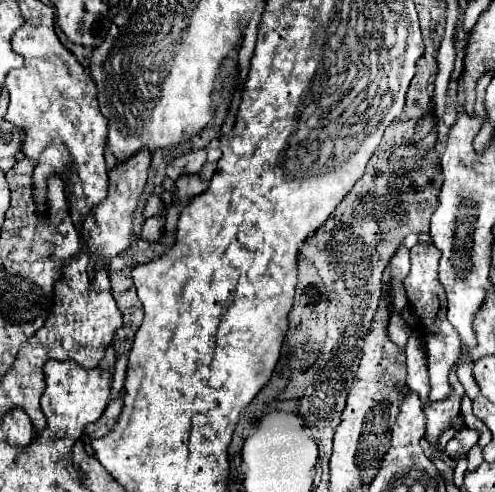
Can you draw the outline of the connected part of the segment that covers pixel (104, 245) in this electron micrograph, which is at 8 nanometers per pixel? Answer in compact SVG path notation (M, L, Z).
M141 149L131 159L115 163L115 167L109 171L109 193L107 193L107 197L83 221L83 229L89 233L93 245L97 247L97 255L101 259L111 259L129 247L133 211L137 207L139 195L143 193L149 163L151 163L151 151L149 149Z

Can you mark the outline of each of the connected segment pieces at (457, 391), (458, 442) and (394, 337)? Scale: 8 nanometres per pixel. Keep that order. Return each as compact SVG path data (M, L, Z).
M453 365L451 373L449 373L449 385L451 385L451 395L445 401L439 403L431 403L425 407L425 415L427 415L427 441L431 445L437 447L437 439L443 435L443 431L449 429L449 419L455 417L459 413L459 405L461 405L461 397L465 395L465 389L459 387L459 379L457 379L457 365Z
M461 429L455 433L455 437L447 443L447 453L467 453L479 439L479 433L475 429Z
M393 312L388 327L390 339L396 345L399 345L401 349L404 349L407 339L412 331L412 326L408 324L399 313Z

